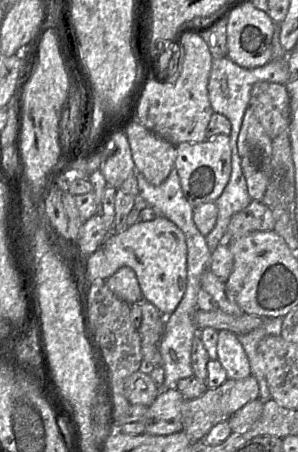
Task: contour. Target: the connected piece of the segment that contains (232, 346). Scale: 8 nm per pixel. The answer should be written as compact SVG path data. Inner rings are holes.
M226 329L218 333L217 358L228 379L240 380L251 375L249 360L238 336Z

